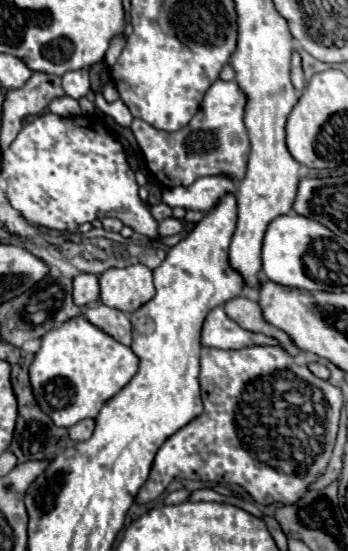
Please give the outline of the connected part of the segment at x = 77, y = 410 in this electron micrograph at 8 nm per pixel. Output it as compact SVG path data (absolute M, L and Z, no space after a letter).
M76 316L64 322L60 328L54 328L52 332L46 332L42 336L42 346L30 366L30 382L40 408L48 412L48 416L52 416L56 426L70 428L80 420L96 418L102 404L110 400L114 394L118 394L134 378L134 374L138 372L138 364L140 364L138 356L128 346L120 344L118 340L114 340L110 334L106 334L86 318Z

